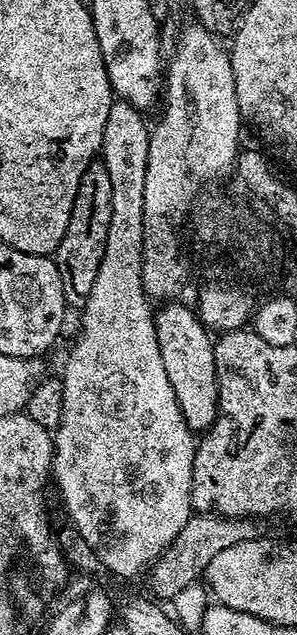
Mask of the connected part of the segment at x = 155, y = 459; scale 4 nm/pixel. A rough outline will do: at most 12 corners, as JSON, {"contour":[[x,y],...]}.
{"contour":[[115,99],[112,226],[52,480],[111,577],[192,515],[196,433],[142,277],[150,126]]}

